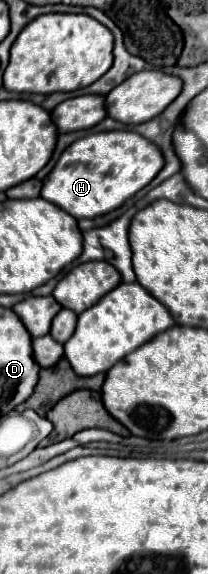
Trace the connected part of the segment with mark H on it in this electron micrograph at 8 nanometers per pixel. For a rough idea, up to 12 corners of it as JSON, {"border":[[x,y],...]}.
{"border":[[131,130],[73,142],[41,196],[73,218],[119,208],[165,166]]}

